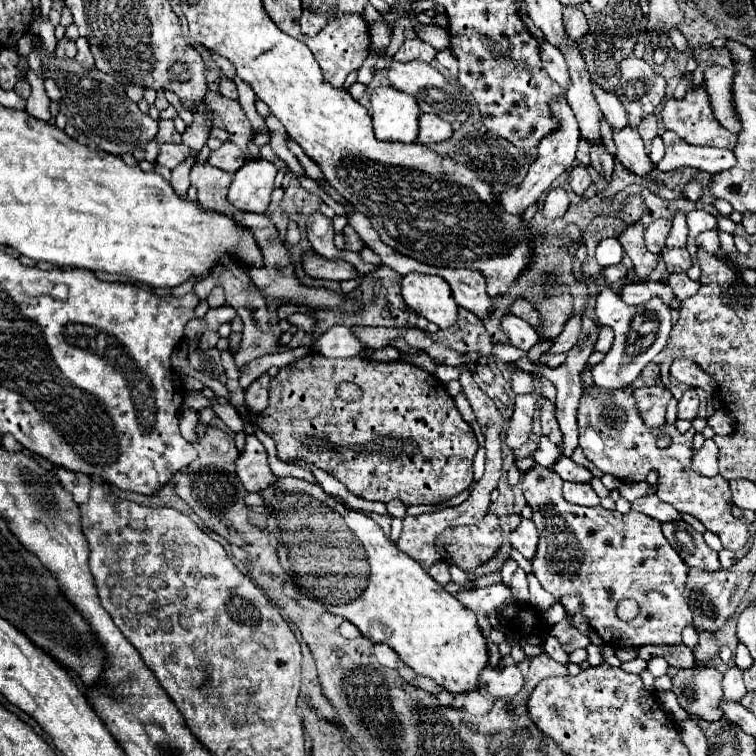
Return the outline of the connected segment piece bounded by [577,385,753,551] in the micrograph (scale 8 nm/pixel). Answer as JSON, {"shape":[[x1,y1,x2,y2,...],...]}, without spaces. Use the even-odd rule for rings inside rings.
{"shape":[[593,385,581,397,577,421,579,421,579,445,585,457,601,473,609,473,619,481,641,483,651,471,657,471,659,475,657,497,661,501,673,505,679,513,689,513,695,519,699,519,707,531,713,531,721,539,725,549,739,551,747,545,753,533,749,531,749,525,745,521,733,515,729,483,721,475,703,477,691,469,691,459,695,455,693,451,695,429,679,433,677,427,671,423,661,425,661,429,649,429,641,421,641,415,637,413,637,401,633,401,633,391,613,389,613,393,601,393,601,389,593,389],[585,395,591,395,593,399,585,401],[659,433,669,435,673,439,671,447,659,449,655,445]]}

